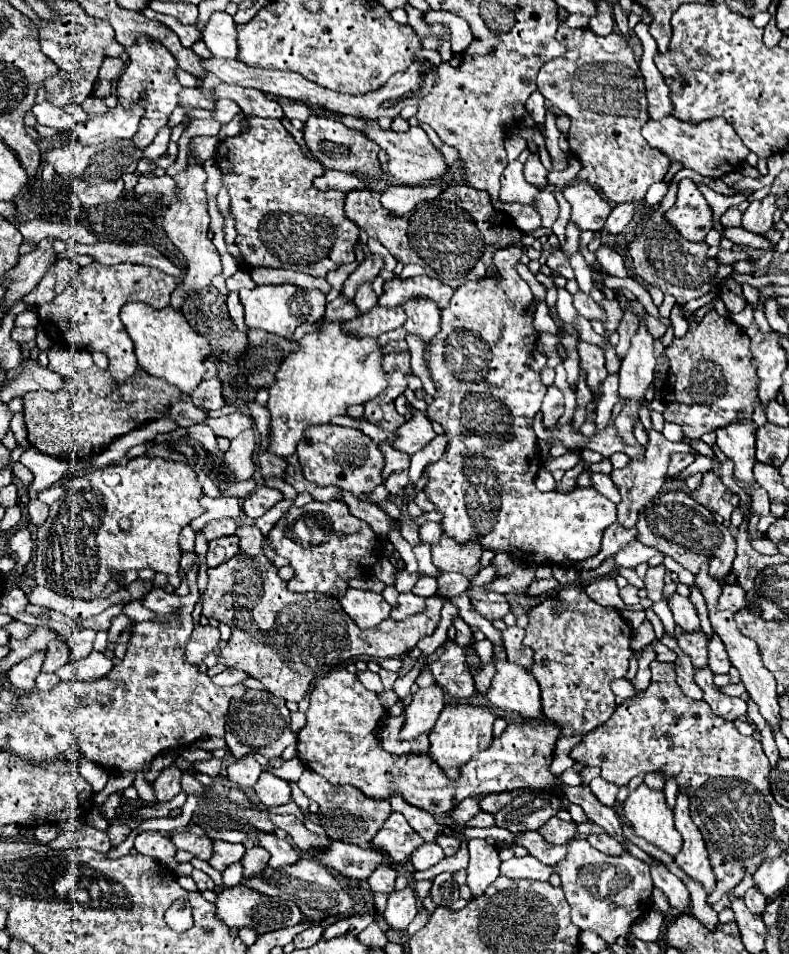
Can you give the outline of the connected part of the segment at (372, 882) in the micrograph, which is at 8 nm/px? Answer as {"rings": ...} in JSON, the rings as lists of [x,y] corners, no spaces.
{"rings":[[[383,861],[383,863],[379,863],[379,865],[373,869],[373,873],[369,875],[367,883],[369,883],[371,891],[375,891],[375,893],[377,893],[377,891],[391,893],[391,891],[393,891],[395,877],[397,877],[395,869],[393,869],[391,865],[385,865],[385,861]]]}

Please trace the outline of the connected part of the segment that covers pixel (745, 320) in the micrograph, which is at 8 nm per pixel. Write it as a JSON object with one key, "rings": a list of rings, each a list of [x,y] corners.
{"rings":[[[747,305],[745,311],[741,311],[739,315],[731,315],[731,321],[737,323],[741,329],[747,329],[753,323],[753,309],[751,309],[751,305]]]}

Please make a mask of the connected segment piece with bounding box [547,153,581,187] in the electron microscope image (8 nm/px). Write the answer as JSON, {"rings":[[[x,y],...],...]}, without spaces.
{"rings":[[[570,154],[569,166],[562,171],[551,171],[548,173],[547,179],[550,185],[564,187],[569,182],[571,182],[581,169],[581,163],[578,159],[573,157],[573,154]]]}

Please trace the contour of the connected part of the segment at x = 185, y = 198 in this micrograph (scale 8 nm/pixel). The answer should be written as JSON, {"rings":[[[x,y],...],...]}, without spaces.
{"rings":[[[189,161],[187,171],[181,171],[179,175],[175,175],[175,183],[177,183],[177,195],[179,201],[173,203],[165,217],[163,217],[163,229],[167,231],[171,243],[187,257],[187,269],[185,269],[185,277],[183,281],[177,285],[177,289],[171,293],[171,307],[173,309],[181,309],[181,305],[185,303],[185,299],[191,293],[199,293],[203,289],[207,289],[211,285],[211,279],[215,275],[221,273],[221,257],[219,251],[215,249],[215,245],[207,239],[207,227],[209,227],[209,215],[207,215],[207,203],[205,203],[205,191],[203,191],[203,181],[205,181],[205,171],[201,165],[193,165]]]}

